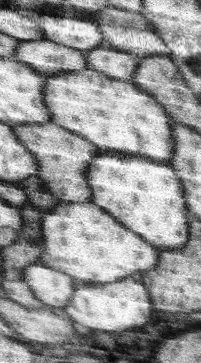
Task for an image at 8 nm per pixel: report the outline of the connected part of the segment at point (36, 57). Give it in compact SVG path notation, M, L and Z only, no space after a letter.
M49 39L23 40L16 58L47 75L79 72L90 68L89 51L75 49Z

